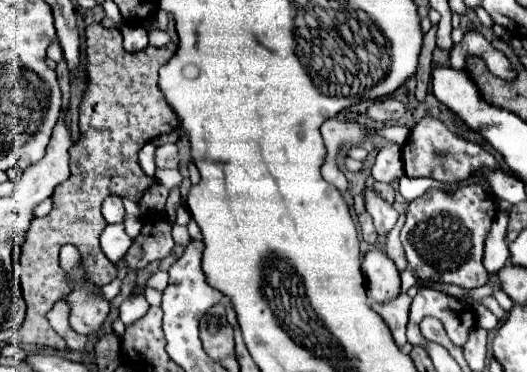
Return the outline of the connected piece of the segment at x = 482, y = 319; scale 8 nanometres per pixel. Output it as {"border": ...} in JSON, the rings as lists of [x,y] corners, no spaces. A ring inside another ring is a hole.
{"border":[[[476,306],[476,308],[474,308],[474,316],[476,316],[478,326],[482,326],[482,328],[486,328],[486,330],[496,328],[496,324],[498,324],[498,318],[496,318],[490,310],[486,310],[484,306]]]}

